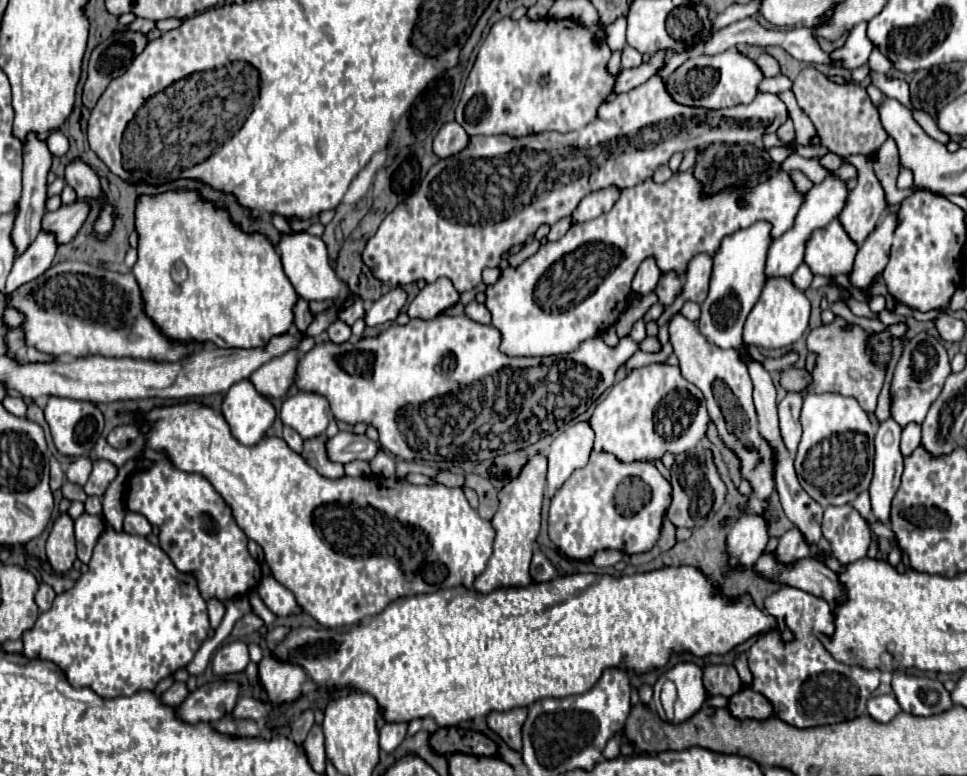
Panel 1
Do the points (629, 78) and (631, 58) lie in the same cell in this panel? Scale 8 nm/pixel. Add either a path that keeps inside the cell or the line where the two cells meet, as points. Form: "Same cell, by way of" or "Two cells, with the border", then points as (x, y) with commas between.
Two cells, with the border (621, 68), (633, 69), (634, 67), (638, 67), (638, 65), (641, 65), (643, 63)

